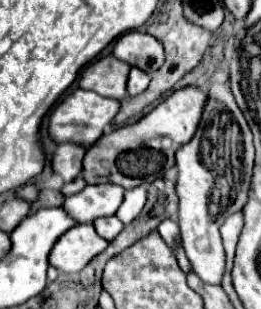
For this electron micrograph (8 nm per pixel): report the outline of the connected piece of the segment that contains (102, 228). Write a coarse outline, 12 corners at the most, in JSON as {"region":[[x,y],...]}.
{"region":[[115,215],[95,219],[97,233],[111,241],[125,227]]}

